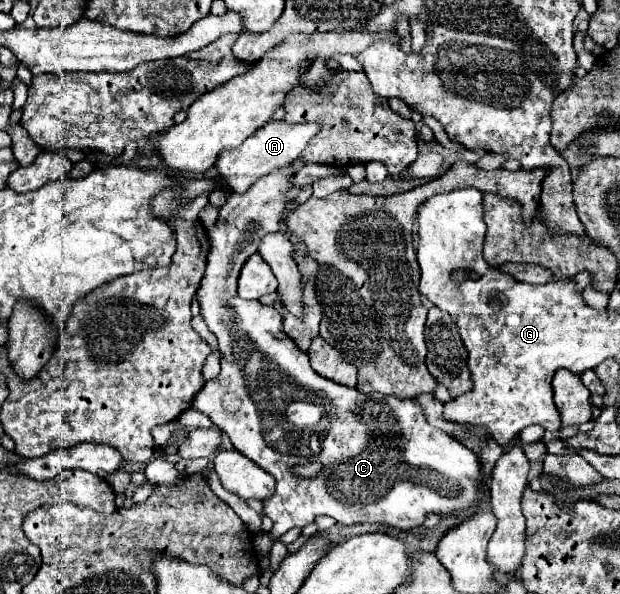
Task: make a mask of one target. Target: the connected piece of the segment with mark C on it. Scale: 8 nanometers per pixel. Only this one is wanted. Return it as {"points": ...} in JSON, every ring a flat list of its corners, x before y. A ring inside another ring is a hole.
{"points":[[288,166,288,168,282,168,282,170,276,170,264,178,260,178,248,192,244,194,230,194,228,202,220,208,220,216,214,224,214,228,208,228,208,240,210,240,210,254,208,254,208,266,206,266,206,272,204,272,204,278,200,282,200,290,198,290,198,302,200,302,200,314,204,316,210,332,216,334,218,338,218,344,220,344,220,354,222,354,222,370,216,378,208,380,202,388,202,392,198,392,198,396,194,398,194,408,200,410,202,414,206,414,214,424,218,424,218,428,230,436,232,440,232,446,242,452,244,456,248,456,252,462,256,462,260,468,264,468,268,474,272,474,276,478,276,492,274,496,266,498,262,504,262,516,270,518,274,522,272,530,268,532,272,542,276,542,284,532,288,532,290,528,304,528,306,524,314,522,318,516,330,516,334,518,336,522,340,524,358,524,358,522,370,522,370,524,386,524,386,526,392,526,392,528,398,528,398,530,412,530,412,528,418,528,422,526,424,518,434,512,434,514,448,514,448,516,454,516,454,512,458,510,470,510,470,504,474,506,474,500,478,498,478,486,482,484,482,474,480,474,480,464,478,464,478,458,474,452,470,452,466,446,462,446,458,440,452,440,446,432,430,426,426,420,424,420,424,414,422,414,422,408,412,400,400,400,396,396,386,396,386,394,380,394,380,392,372,392,372,394,364,394,356,388,346,388,344,384,338,384,338,382,332,382,332,380,326,380,322,378,320,374,316,374,308,362,308,354,302,352,284,332,282,332,282,316,280,312,274,308,274,306,264,306,260,304,258,300,242,300,240,296,236,296,236,280,238,280,238,274,240,274,240,268,242,264,250,258,250,254,254,254,258,250,258,242,260,238,266,234,266,232,278,232,280,226,282,226,282,220,284,220,284,210,286,210,286,192,292,188,292,178,294,174,294,168],[318,424,324,424,326,426,326,432,316,432,316,426],[292,428,300,434,298,438,292,438],[310,460,314,462,320,462,322,464,322,472,318,476,312,476,312,478,302,478,302,476,294,476,294,466,298,464,308,464]]}

